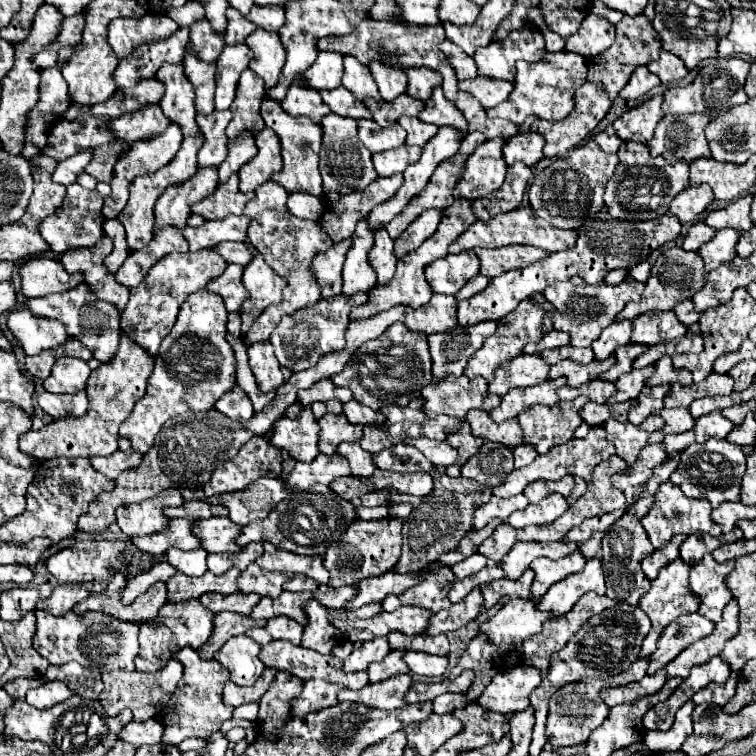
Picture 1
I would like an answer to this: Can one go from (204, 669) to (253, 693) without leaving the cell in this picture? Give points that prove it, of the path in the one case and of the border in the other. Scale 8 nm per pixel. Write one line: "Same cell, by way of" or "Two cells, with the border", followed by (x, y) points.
Two cells, with the border (229, 681), (224, 685), (222, 699), (226, 705), (234, 707)

